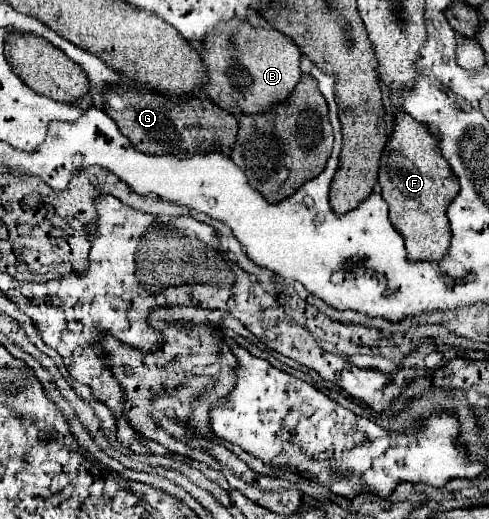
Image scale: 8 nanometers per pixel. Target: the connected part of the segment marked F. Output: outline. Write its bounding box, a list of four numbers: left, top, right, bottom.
[378,112,460,260]

